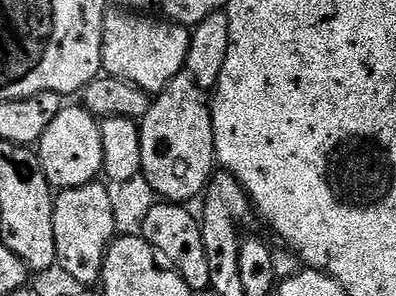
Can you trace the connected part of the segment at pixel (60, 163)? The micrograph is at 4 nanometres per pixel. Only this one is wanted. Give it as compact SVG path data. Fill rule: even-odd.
M65 105L64 110L54 116L50 128L46 128L46 132L40 137L38 153L42 172L46 172L46 180L54 188L69 190L97 181L104 169L100 122L83 105Z

